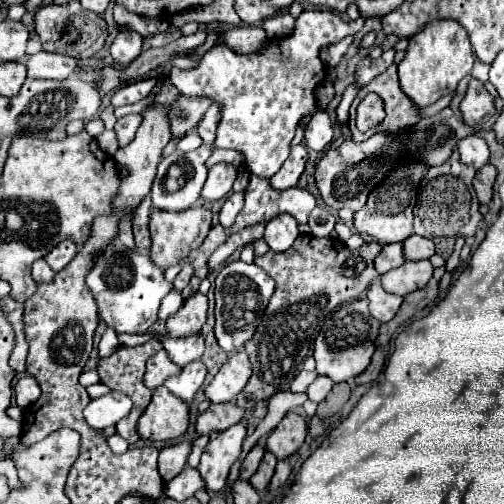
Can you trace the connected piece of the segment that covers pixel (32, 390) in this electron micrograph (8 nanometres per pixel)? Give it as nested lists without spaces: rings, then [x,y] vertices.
[[[23,375],[15,385],[15,401],[19,407],[29,407],[41,395],[39,383],[31,375]]]

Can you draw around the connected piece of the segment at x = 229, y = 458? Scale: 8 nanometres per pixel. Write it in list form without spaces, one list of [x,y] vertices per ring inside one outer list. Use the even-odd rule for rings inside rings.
[[[237,423],[229,427],[227,431],[219,433],[219,437],[213,437],[201,455],[201,461],[197,465],[201,477],[205,479],[205,487],[209,491],[221,491],[227,483],[227,475],[231,465],[237,461],[241,453],[241,443],[247,435],[245,425]]]

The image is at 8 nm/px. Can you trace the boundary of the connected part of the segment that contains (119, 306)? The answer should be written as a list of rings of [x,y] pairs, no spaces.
[[[115,241],[95,261],[87,275],[87,285],[99,305],[99,317],[117,333],[143,335],[157,321],[157,309],[161,299],[171,291],[171,283],[163,277],[163,271],[151,261],[149,255],[127,249],[121,241]]]

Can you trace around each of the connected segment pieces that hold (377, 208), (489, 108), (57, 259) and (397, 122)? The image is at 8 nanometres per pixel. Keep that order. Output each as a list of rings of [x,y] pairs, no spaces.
[[[411,163],[397,167],[371,195],[367,205],[355,213],[355,229],[363,235],[371,235],[377,243],[397,243],[405,241],[413,233],[413,207],[417,199],[417,187],[423,179],[427,167],[423,163]]]
[[[471,79],[465,99],[461,101],[461,115],[463,121],[469,125],[481,125],[489,117],[495,115],[495,103],[491,93],[485,89],[485,85],[477,79]]]
[[[61,241],[61,243],[45,257],[45,261],[47,261],[47,265],[57,273],[57,271],[61,271],[75,255],[77,255],[77,245],[75,245],[73,241]]]
[[[399,51],[395,55],[395,63],[379,77],[375,77],[369,85],[363,87],[363,91],[373,91],[373,93],[379,93],[381,99],[383,99],[383,105],[385,105],[385,121],[381,121],[379,125],[375,125],[373,129],[369,129],[367,133],[359,133],[357,127],[355,127],[355,103],[351,105],[349,109],[349,129],[351,129],[351,135],[353,135],[353,141],[365,141],[365,137],[371,137],[373,133],[377,131],[387,131],[387,133],[397,133],[401,131],[403,127],[409,127],[409,125],[415,125],[421,117],[419,117],[419,111],[417,107],[407,99],[407,95],[401,91],[399,87],[399,79],[397,79],[397,63],[403,59],[403,51]]]

